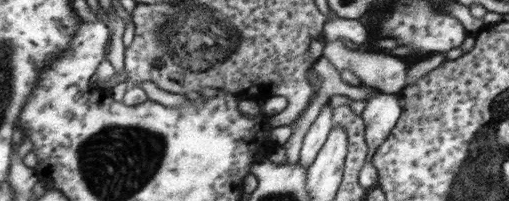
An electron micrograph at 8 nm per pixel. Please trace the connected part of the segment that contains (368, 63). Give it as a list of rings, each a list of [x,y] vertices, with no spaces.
[[[340,38],[325,42],[322,56],[338,72],[349,69],[361,85],[385,94],[396,94],[405,84],[406,64],[392,55],[347,49]]]

